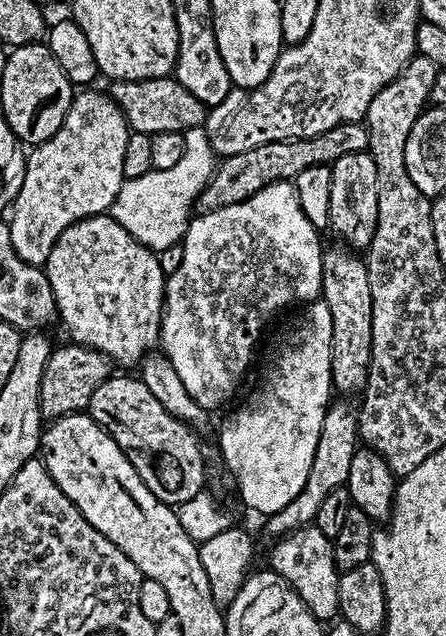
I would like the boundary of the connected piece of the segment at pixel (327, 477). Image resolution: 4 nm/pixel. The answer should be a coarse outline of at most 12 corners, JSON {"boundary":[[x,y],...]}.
{"boundary":[[325,410],[306,485],[267,516],[283,537],[315,524],[318,508],[345,486],[358,450],[358,411]]}

